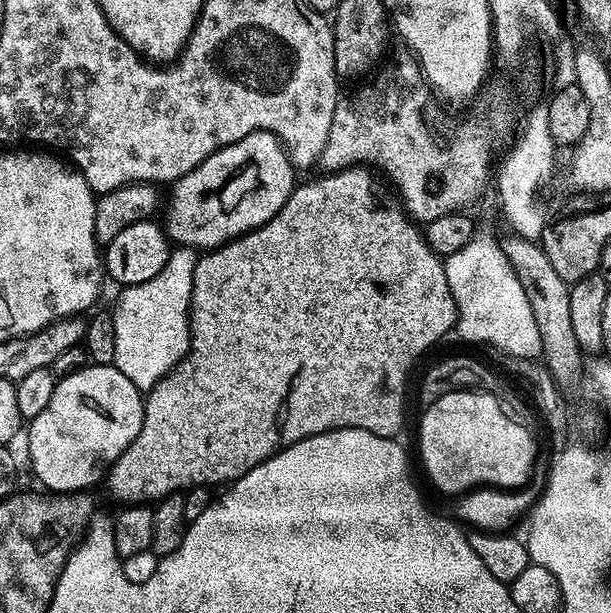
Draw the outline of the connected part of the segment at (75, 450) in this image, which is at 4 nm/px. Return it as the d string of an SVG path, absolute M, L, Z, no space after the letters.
M94 364L78 368L62 377L53 390L53 398L45 405L45 410L37 414L26 425L27 456L31 459L31 468L48 493L82 492L94 489L94 484L106 477L115 460L129 445L137 434L141 434L143 425L143 402L145 396L140 388L133 386L121 370L110 364Z

